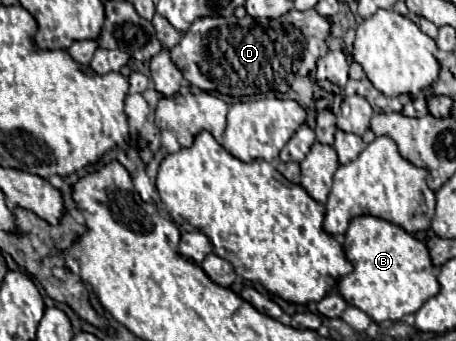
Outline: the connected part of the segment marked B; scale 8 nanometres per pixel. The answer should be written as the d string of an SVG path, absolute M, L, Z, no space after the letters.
M360 215L350 221L350 227L344 235L344 255L352 263L352 273L344 275L338 279L336 289L340 295L346 299L348 305L354 305L362 309L372 321L382 323L382 321L398 321L408 313L416 313L422 303L426 303L430 297L434 297L440 289L438 279L436 279L436 269L430 261L428 249L422 241L418 241L414 235L406 233L402 227L388 223L384 219L372 217L372 215Z

